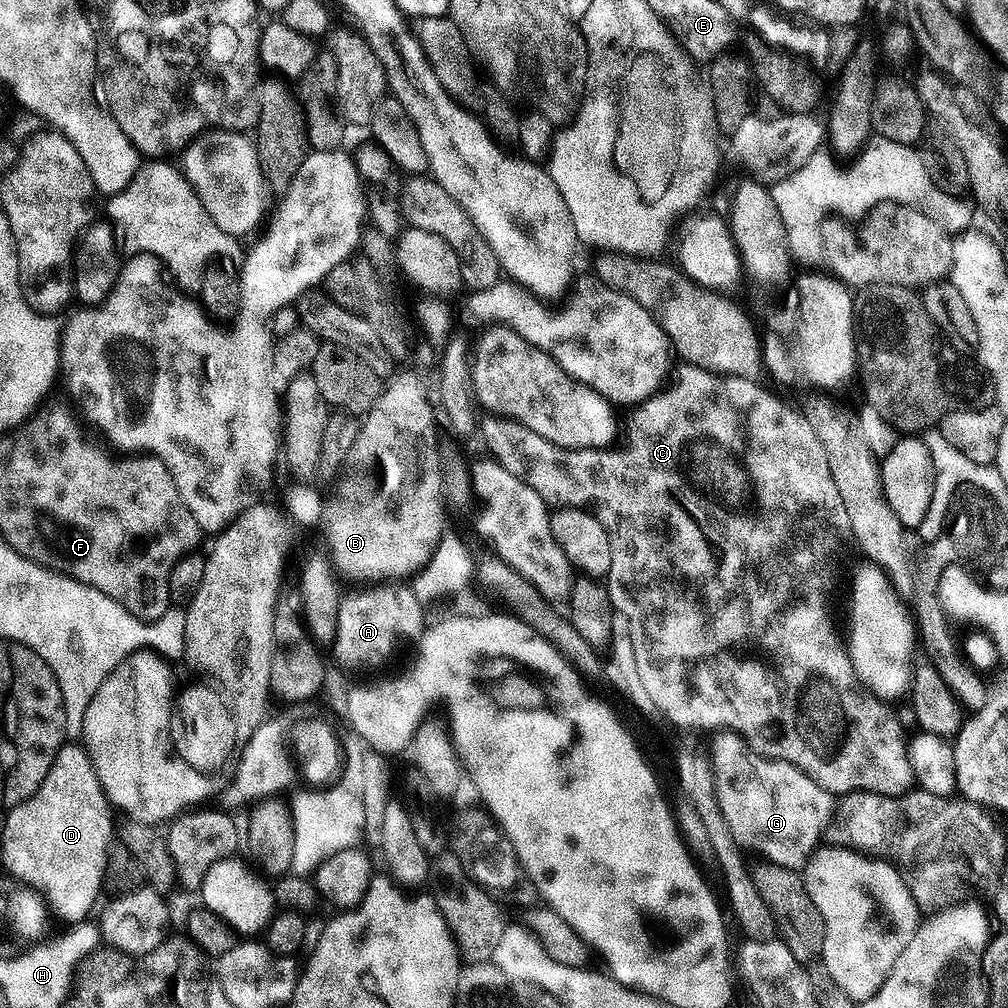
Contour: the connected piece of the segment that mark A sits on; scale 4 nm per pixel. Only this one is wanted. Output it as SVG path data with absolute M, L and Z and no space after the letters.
M368 586L363 590L353 596L345 595L339 601L336 639L330 645L330 652L344 668L380 668L387 662L396 640L403 636L419 637L426 627L421 601L411 587Z

